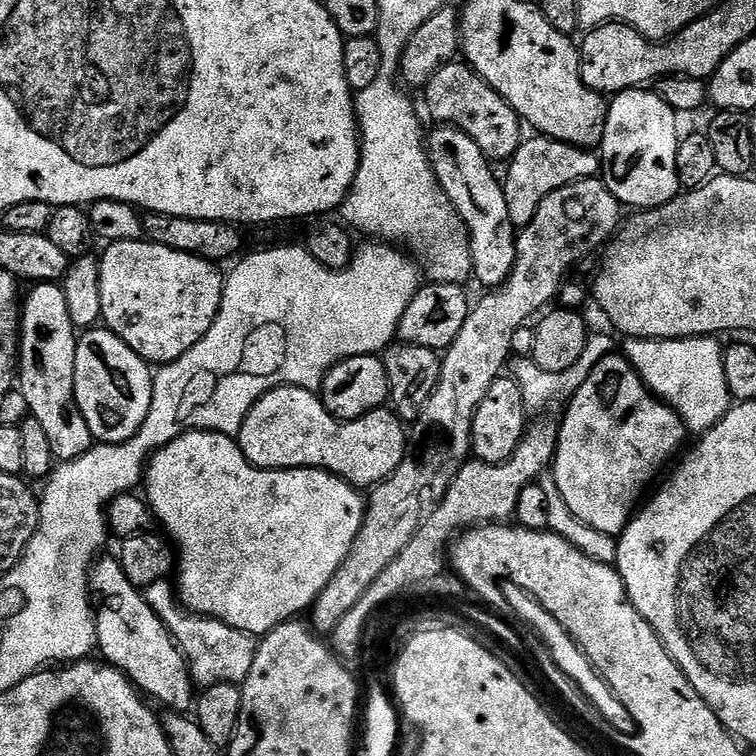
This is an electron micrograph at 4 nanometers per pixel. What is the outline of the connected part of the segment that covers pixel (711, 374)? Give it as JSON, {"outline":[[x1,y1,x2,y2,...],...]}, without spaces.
{"outline":[[691,336,685,340,628,338,623,341,622,352,645,386,684,419,685,429,689,433,703,434,712,429,734,404,726,386,724,348,718,341,710,336]]}

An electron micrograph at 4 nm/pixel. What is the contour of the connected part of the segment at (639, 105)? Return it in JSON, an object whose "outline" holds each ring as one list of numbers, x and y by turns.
{"outline":[[647,87,627,88,624,92,617,92,611,97,604,137,598,146,598,155,604,184,622,206,628,207,629,204,632,210,661,208,681,195,682,189,678,178,678,146,682,132,676,129,676,120,678,114,663,100,659,91,649,90]]}

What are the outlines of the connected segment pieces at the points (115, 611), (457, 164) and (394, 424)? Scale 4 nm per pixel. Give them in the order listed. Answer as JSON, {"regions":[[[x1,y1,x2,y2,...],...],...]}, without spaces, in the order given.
{"regions":[[[97,559,88,578,91,595,98,601,94,615,99,655,112,667,123,672,145,697,153,701,156,699,158,703,165,704,165,709,173,712,191,713,198,692,184,651,176,644,172,632,166,630,162,618,150,610,143,591,134,587,130,578,126,578,119,559,104,559]],[[436,126,427,133,426,147,428,160,432,164,434,174,442,186,442,190,450,198,450,202,456,207,456,213,460,220,468,228,468,241,470,242,470,254,472,255,472,275,475,283,480,283,484,290,495,290,507,282,512,267,516,261,516,238,518,229,510,222,510,213,506,206,506,194,501,177,496,177,493,161,489,160,482,150,478,150,478,142,470,138,462,130,451,126]],[[289,384,283,388,271,388,262,398,256,400,256,405,244,420,244,425,238,437,240,449,255,468,279,470,281,468,321,468,342,477,347,484,355,484,361,490,371,489,403,462,410,451,410,436,406,431,405,421,401,420,391,407,374,409,357,420,337,420,326,410,323,400,313,389,295,388]]]}

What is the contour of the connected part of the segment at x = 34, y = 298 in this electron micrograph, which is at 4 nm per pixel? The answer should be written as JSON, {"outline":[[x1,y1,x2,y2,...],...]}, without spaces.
{"outline":[[36,284,25,297,21,311,21,337,18,349,18,386,26,397,28,411,42,423,57,461,81,457,94,446,74,394,74,354,78,334,66,307,61,285]]}

